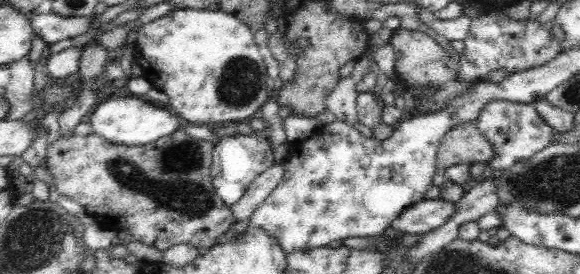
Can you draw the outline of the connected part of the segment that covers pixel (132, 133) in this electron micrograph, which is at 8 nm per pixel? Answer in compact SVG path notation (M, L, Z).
M117 97L117 99L105 99L94 107L91 113L91 126L94 134L107 139L110 143L139 146L148 145L157 139L172 135L179 123L177 117L173 117L167 109L151 107L149 100L139 97Z

